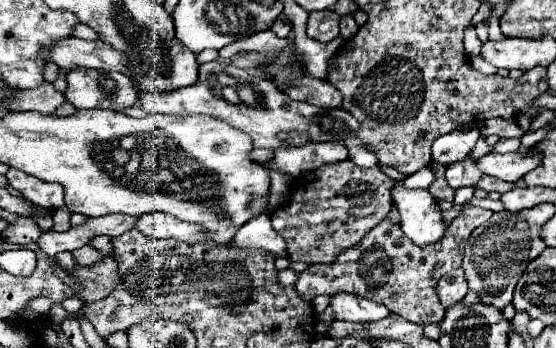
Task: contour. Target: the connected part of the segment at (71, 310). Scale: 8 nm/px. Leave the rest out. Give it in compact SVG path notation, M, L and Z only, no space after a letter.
M65 297L65 299L61 301L61 307L63 307L69 315L75 315L75 313L79 313L79 311L81 311L83 301L81 301L79 297Z

